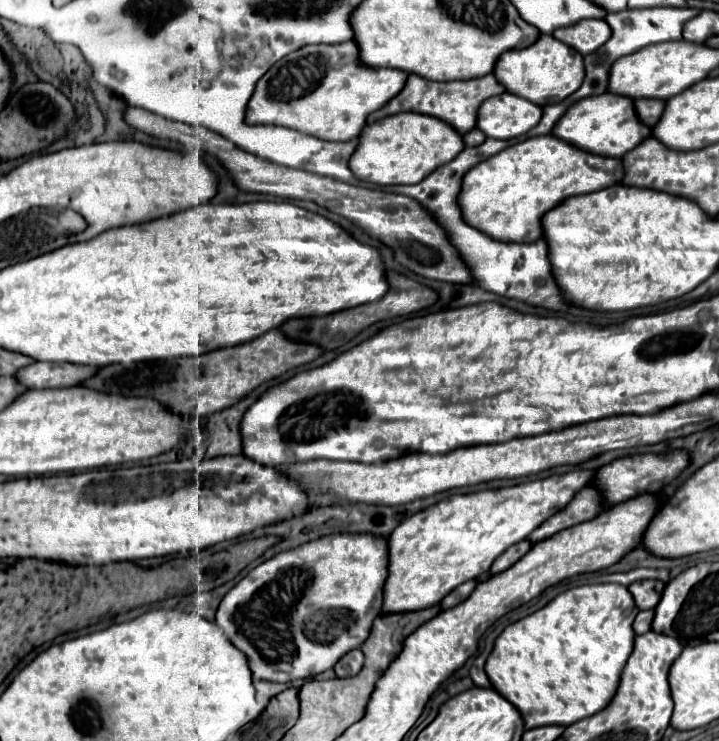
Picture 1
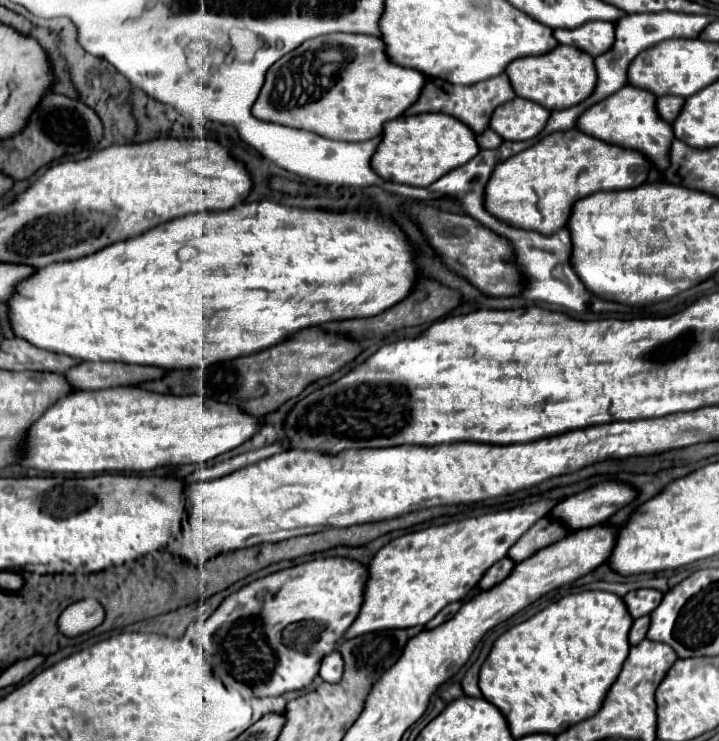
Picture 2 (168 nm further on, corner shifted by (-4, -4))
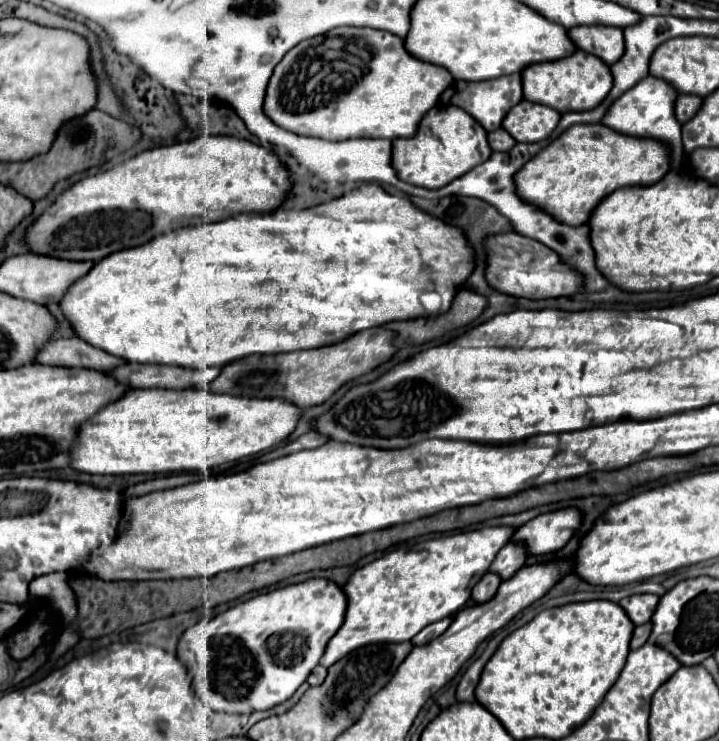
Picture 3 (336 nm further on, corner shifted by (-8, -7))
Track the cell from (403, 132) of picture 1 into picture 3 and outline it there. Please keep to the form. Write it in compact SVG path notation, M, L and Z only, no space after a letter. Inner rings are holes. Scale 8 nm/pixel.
M436 106L420 122L416 136L392 140L392 164L404 182L422 188L442 188L492 156L486 136L488 132L458 106Z

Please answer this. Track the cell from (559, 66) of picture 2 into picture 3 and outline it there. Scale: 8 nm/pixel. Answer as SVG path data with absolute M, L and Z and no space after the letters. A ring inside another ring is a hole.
M574 52L572 56L562 60L530 64L528 68L522 70L522 86L524 98L530 102L550 106L562 114L584 112L596 108L608 96L612 88L612 74L610 66L602 64L602 60L598 60L596 56L590 56L588 52Z

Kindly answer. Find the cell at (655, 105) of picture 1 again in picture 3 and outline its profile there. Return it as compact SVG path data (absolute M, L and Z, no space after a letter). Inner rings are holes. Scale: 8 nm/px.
M680 94L676 100L676 118L680 124L686 124L686 120L690 120L698 108L702 106L702 98L700 96L690 96L690 94Z

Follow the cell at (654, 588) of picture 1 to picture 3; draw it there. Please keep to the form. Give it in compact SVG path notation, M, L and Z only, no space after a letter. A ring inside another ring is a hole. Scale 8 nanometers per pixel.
M636 594L636 596L630 596L630 598L624 598L620 600L620 606L626 610L628 618L640 626L640 624L646 624L650 622L656 606L658 606L658 596L656 594Z

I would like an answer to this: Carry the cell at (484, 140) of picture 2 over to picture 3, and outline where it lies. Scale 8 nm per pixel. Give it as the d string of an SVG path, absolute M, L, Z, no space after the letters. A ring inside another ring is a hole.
M498 128L498 130L490 132L488 134L488 142L490 142L490 148L494 152L508 152L516 144L516 140L504 128Z

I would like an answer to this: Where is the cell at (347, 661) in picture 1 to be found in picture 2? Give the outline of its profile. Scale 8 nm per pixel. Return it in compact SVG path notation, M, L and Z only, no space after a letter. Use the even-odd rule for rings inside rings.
M334 651L330 655L326 655L322 659L322 667L320 667L320 677L328 683L336 683L338 679L342 679L342 673L344 673L344 661L342 661L342 655L340 651Z

